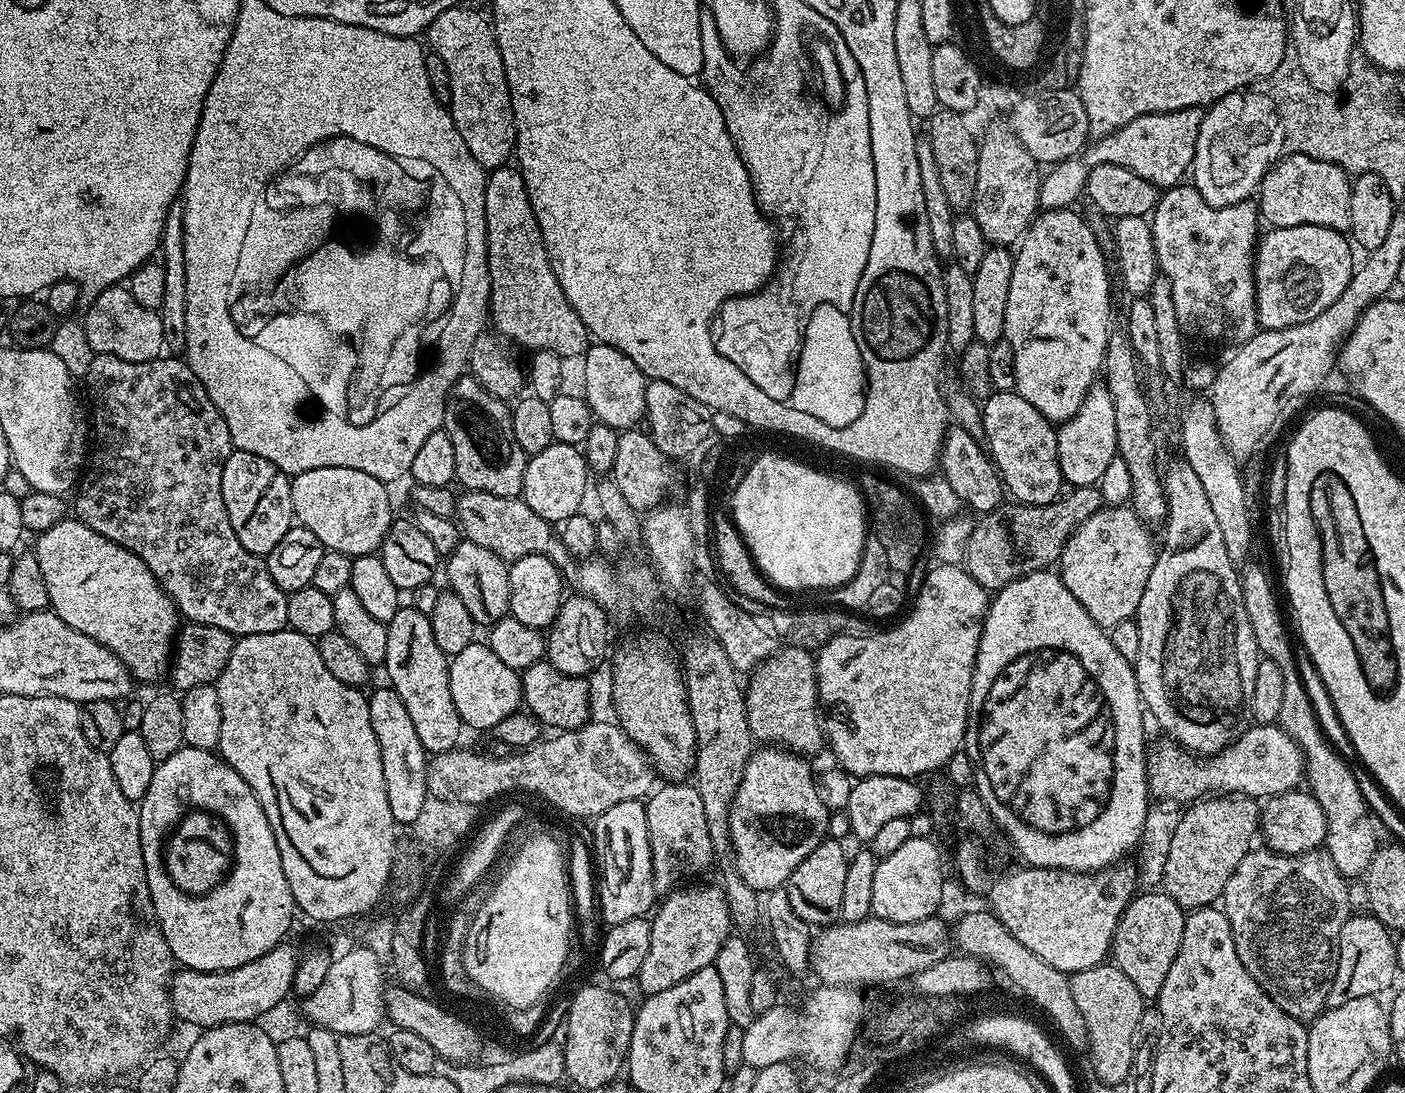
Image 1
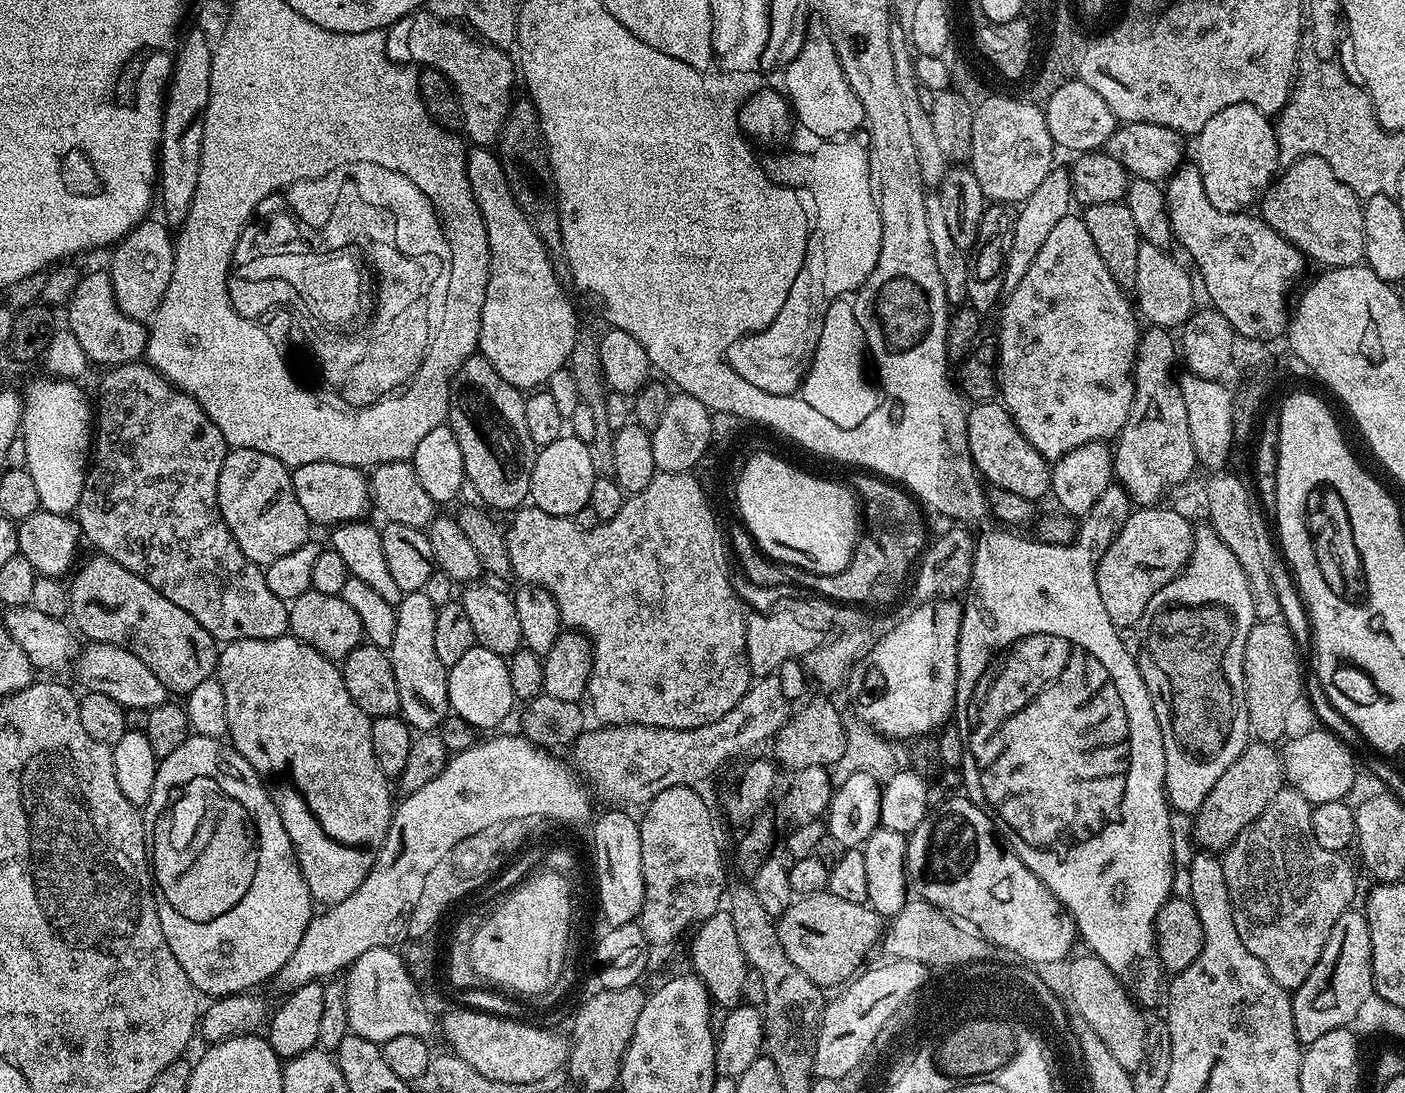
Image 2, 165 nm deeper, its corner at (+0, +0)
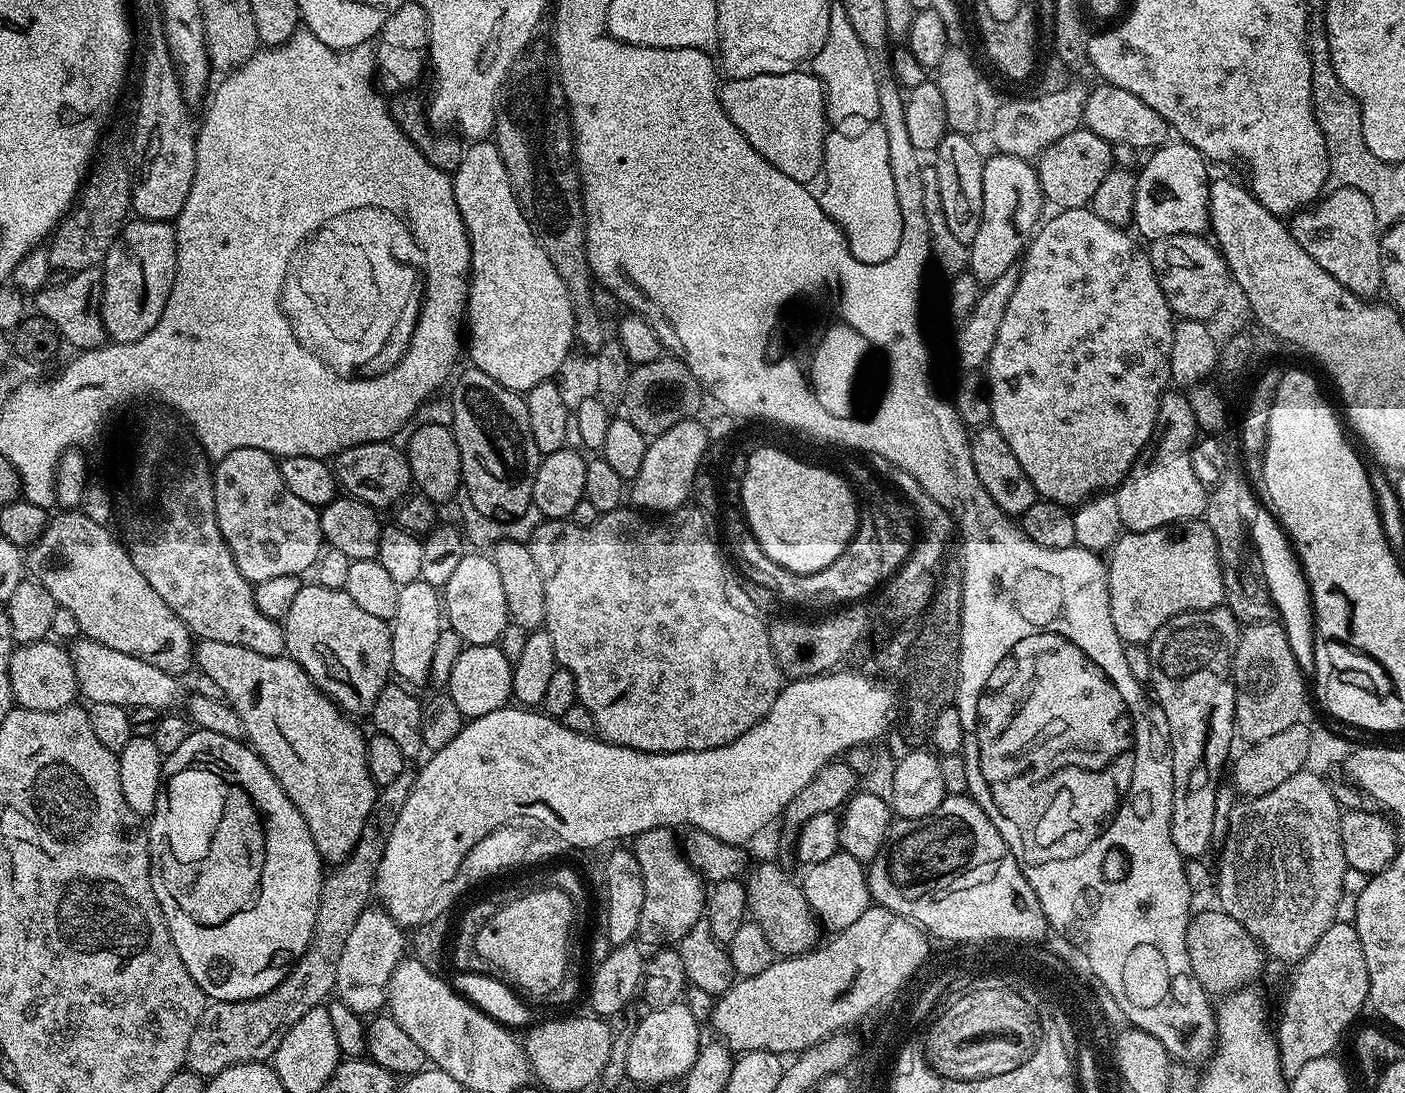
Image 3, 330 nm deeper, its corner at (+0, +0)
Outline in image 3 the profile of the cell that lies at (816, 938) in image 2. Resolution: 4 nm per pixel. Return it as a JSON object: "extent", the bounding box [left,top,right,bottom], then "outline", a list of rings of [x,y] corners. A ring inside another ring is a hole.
{"extent":[746,863,820,956],"outline":[[[777,863],[760,865],[747,877],[746,901],[753,921],[759,926],[775,955],[800,956],[817,945],[820,924],[806,902],[803,887],[790,876],[789,871]],[[749,879],[749,880],[748,880]]]}

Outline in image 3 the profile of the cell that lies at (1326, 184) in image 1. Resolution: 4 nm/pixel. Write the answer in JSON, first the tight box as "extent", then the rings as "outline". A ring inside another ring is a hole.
{"extent":[1290,188,1382,298],"outline":[[[1332,188],[1315,204],[1300,209],[1291,217],[1290,231],[1294,242],[1298,242],[1298,246],[1302,246],[1326,274],[1338,278],[1338,282],[1355,296],[1372,298],[1376,291],[1381,291],[1382,225],[1374,218],[1374,206],[1370,206],[1366,194],[1353,188]]]}

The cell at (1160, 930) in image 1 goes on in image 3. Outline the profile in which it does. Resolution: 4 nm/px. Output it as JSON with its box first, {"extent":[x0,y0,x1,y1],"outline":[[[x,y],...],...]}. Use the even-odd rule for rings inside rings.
{"extent":[1186,910,1266,998],"outline":[[[1223,910],[1198,913],[1189,919],[1186,950],[1190,954],[1190,970],[1194,970],[1194,978],[1198,978],[1205,992],[1216,998],[1255,985],[1266,961],[1264,949],[1244,929],[1242,922],[1230,918],[1230,914]]]}

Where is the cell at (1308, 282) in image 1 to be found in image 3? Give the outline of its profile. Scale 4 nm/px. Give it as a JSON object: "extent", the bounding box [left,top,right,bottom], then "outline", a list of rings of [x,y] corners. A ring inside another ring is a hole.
{"extent":[1132,142,1210,242],"outline":[[[1165,142],[1151,153],[1152,156],[1144,164],[1144,169],[1139,169],[1136,177],[1136,197],[1134,198],[1134,210],[1132,218],[1134,228],[1137,228],[1148,242],[1158,238],[1166,238],[1170,234],[1194,234],[1199,236],[1209,231],[1208,222],[1208,190],[1210,187],[1209,165],[1204,155],[1194,146],[1183,142]]]}

